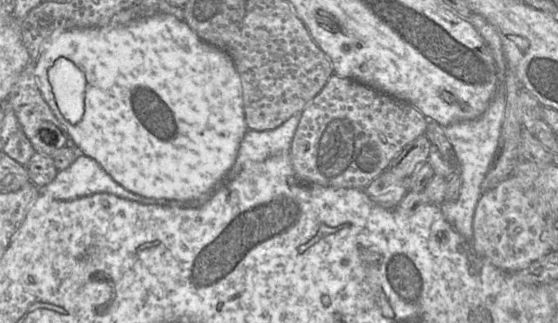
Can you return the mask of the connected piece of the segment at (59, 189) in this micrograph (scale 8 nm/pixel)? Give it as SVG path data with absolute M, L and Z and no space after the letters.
M79 153L79 156L77 157L77 159L66 169L59 171L58 174L56 175L55 179L43 186L40 187L40 194L44 195L46 197L53 197L55 199L58 200L73 200L75 198L78 197L84 197L84 196L90 196L90 195L94 195L97 193L108 193L110 195L114 195L117 196L121 199L125 199L125 200L133 200L136 202L140 202L140 203L144 203L147 205L156 205L158 203L190 203L190 202L167 202L167 201L157 201L154 199L147 199L143 196L140 196L138 194L132 193L130 191L128 191L127 189L125 189L124 187L122 187L119 183L117 183L101 166L100 164L95 161L94 159Z

